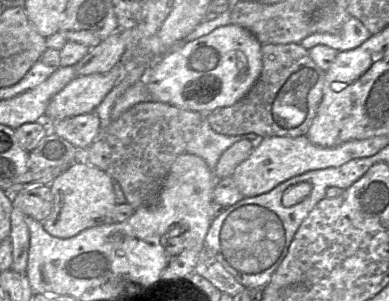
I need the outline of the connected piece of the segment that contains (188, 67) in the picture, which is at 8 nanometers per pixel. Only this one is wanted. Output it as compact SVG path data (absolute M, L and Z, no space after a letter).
M235 24L221 26L163 56L145 73L143 82L152 102L208 114L232 106L247 95L263 69L261 48L249 30Z

